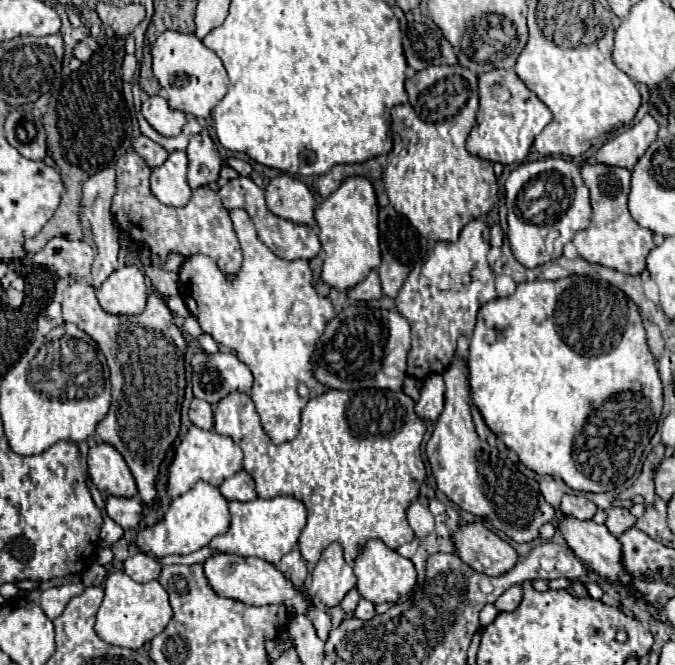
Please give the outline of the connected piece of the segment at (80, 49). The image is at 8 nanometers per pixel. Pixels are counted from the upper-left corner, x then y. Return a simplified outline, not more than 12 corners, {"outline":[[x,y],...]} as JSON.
{"outline":[[88,36],[74,48],[74,56],[88,62],[98,48],[96,40]]}

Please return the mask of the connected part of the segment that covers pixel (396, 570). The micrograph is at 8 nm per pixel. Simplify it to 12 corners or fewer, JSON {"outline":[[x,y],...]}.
{"outline":[[370,540],[354,560],[356,588],[396,604],[416,584],[414,564]]}

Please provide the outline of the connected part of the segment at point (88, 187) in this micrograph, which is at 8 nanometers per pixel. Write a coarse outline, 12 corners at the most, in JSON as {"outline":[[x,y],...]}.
{"outline":[[104,168],[84,182],[84,216],[98,254],[92,288],[116,270],[120,250],[110,202],[116,170]]}

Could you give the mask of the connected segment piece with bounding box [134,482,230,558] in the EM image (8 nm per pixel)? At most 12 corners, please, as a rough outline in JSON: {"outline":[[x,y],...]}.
{"outline":[[198,482],[134,544],[156,558],[190,554],[224,534],[226,498]]}

